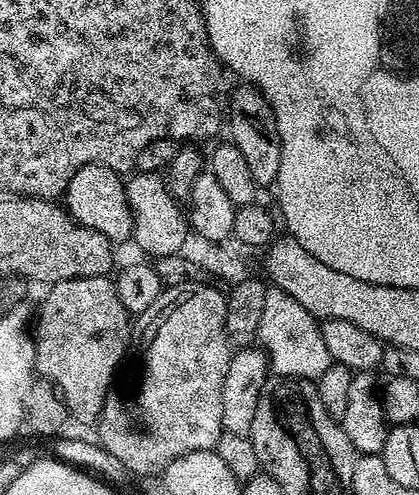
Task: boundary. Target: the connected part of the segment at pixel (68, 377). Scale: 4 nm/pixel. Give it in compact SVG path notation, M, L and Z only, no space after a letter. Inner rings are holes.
M98 276L97 278L73 278L72 280L62 280L56 284L50 285L46 289L47 297L43 300L39 312L37 308L37 319L33 324L33 335L35 338L35 370L42 379L47 380L55 385L62 396L64 404L67 406L68 413L72 417L75 416L79 420L98 421L101 410L108 403L107 391L111 388L111 379L115 376L115 371L119 368L119 363L123 360L123 355L127 352L127 343L131 340L131 323L132 317L125 310L125 306L121 306L121 298L117 298L117 290L115 289L115 281L111 276Z

